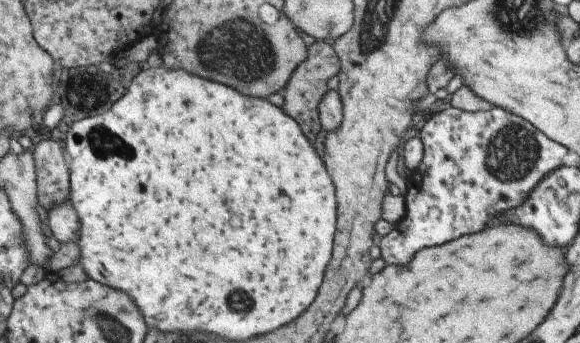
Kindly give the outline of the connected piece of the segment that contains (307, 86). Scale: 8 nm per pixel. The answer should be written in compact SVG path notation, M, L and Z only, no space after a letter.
M316 40L308 47L307 59L304 59L295 68L289 83L287 83L287 87L280 92L283 95L283 99L285 99L283 111L299 123L303 135L309 139L311 144L317 139L317 135L319 135L319 131L322 129L318 105L323 96L330 90L327 86L327 81L331 77L338 75L340 67L341 63L339 63L339 59L337 59L337 55L333 51L331 42Z

